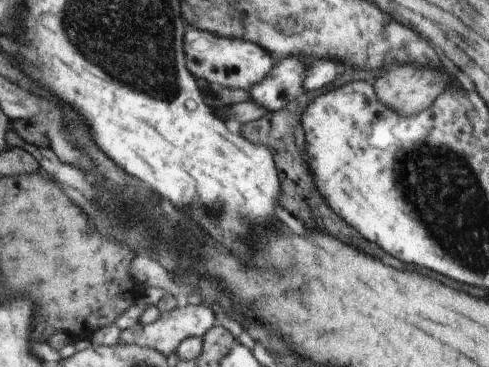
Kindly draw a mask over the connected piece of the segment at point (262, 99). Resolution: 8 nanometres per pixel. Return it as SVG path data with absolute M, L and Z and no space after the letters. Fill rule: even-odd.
M278 60L264 79L246 90L250 96L249 101L269 113L278 111L295 97L301 96L305 74L306 68L303 70L303 64L299 60Z

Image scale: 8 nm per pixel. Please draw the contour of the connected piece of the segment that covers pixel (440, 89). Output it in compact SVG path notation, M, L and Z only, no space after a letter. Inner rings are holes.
M410 64L393 68L391 72L385 71L383 76L377 77L371 82L377 100L402 117L410 117L419 114L419 111L425 110L435 98L447 90L445 84L447 84L447 76L429 74L423 68L415 68Z

